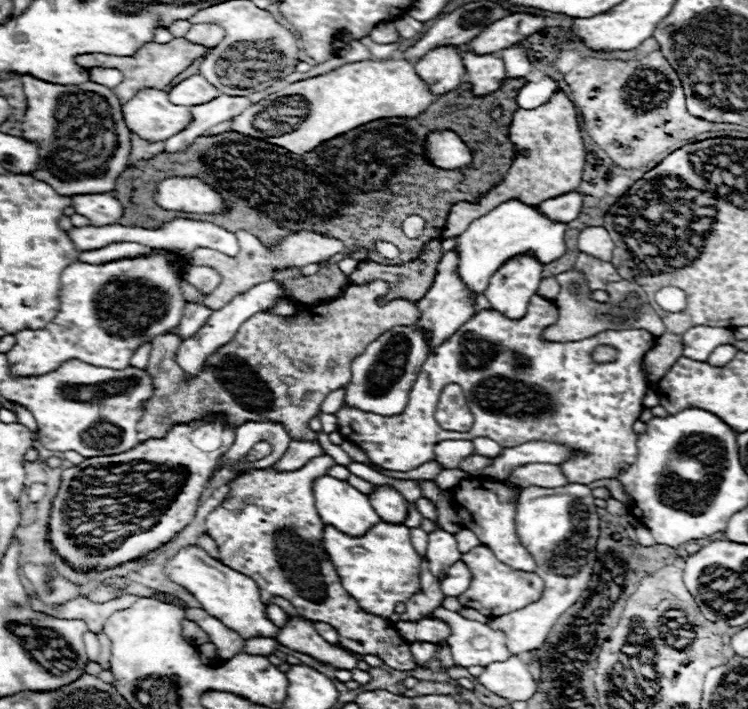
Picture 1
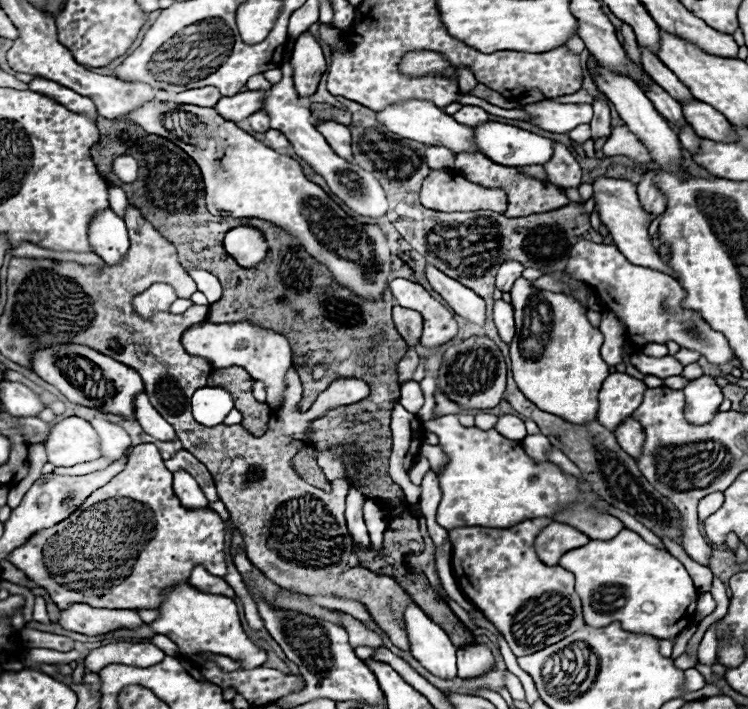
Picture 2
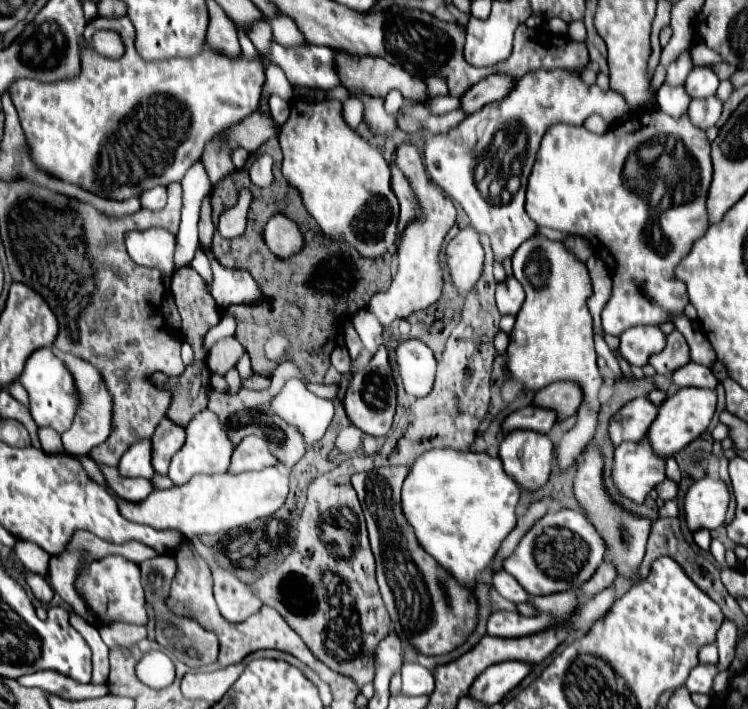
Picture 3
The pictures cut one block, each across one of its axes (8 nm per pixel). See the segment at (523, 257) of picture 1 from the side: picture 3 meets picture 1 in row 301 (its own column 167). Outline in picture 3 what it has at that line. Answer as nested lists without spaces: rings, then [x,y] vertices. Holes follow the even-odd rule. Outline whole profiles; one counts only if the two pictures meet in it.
[[[278,466],[264,468],[260,472],[244,474],[216,474],[216,476],[194,476],[182,486],[172,486],[168,490],[154,490],[148,500],[132,504],[130,500],[120,500],[116,496],[120,514],[136,524],[146,524],[156,530],[178,530],[186,538],[200,534],[226,532],[230,528],[248,524],[256,518],[270,516],[276,512],[288,496],[288,476]]]

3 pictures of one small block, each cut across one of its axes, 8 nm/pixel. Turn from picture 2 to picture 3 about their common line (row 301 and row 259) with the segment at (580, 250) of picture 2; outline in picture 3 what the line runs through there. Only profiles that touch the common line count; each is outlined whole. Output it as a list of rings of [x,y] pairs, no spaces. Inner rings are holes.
[[[660,110],[640,112],[640,114],[632,114],[630,120],[626,120],[624,124],[612,126],[612,130],[608,130],[606,134],[600,134],[600,136],[588,132],[584,126],[556,124],[552,128],[548,128],[548,134],[544,134],[544,138],[542,138],[532,174],[528,178],[526,212],[538,226],[548,226],[548,228],[572,234],[572,236],[586,238],[592,244],[594,254],[604,258],[608,270],[612,272],[612,296],[602,310],[602,326],[604,326],[606,334],[620,336],[620,352],[622,352],[624,360],[628,360],[630,364],[644,366],[652,354],[656,354],[664,348],[662,330],[658,326],[640,326],[640,324],[674,322],[674,316],[680,316],[688,304],[686,286],[674,278],[674,268],[690,252],[692,244],[704,236],[704,232],[708,228],[706,192],[708,192],[710,180],[712,180],[710,142],[706,138],[704,130],[690,124],[688,116],[682,116],[676,120]],[[644,144],[652,144],[654,150],[660,150],[664,146],[674,146],[670,150],[670,158],[676,164],[674,170],[664,168],[664,170],[656,172],[654,176],[650,176],[650,180],[646,184],[626,182],[623,185],[622,171],[625,162],[636,162],[638,150]]]

